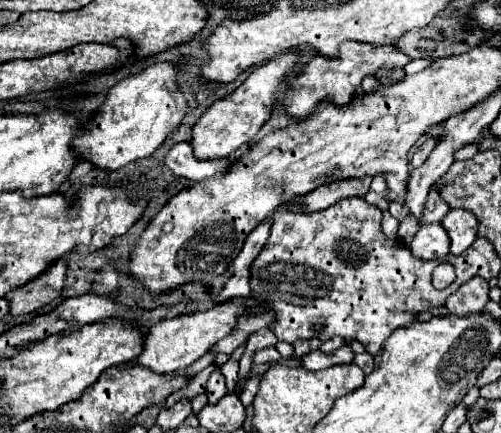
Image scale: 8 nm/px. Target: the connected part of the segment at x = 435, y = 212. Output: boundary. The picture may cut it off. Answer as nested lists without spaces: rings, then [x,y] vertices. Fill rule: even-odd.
[[[434,185],[428,193],[428,201],[426,201],[426,209],[424,209],[424,219],[422,223],[436,223],[442,221],[442,215],[446,215],[450,211],[450,205],[442,199],[438,185]]]

